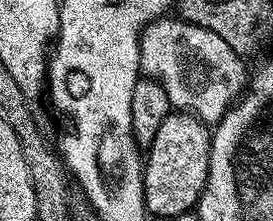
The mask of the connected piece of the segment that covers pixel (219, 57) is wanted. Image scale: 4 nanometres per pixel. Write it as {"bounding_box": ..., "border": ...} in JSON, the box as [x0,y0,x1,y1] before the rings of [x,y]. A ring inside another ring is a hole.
{"bounding_box":[139,17,249,125],"border":[[[178,17],[154,19],[139,36],[140,72],[146,78],[159,82],[172,108],[188,111],[208,125],[218,123],[232,103],[236,102],[249,75],[243,63],[239,54],[229,49],[229,45],[225,45],[217,33],[201,25],[186,23]]]}

